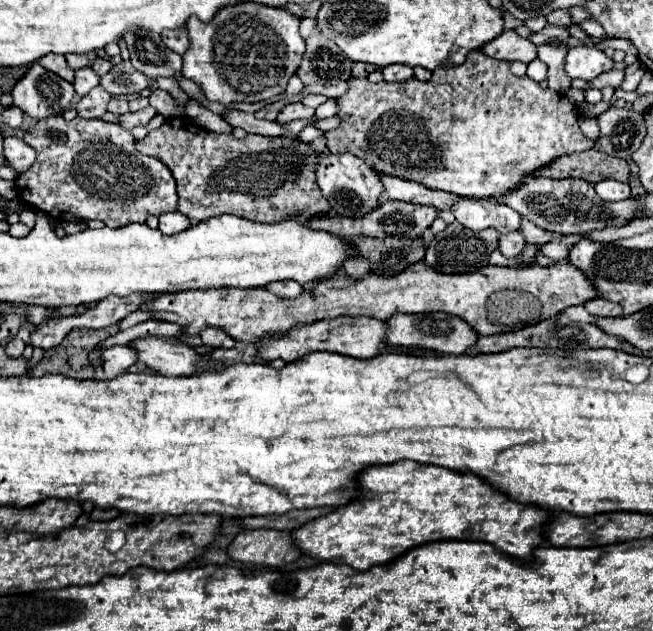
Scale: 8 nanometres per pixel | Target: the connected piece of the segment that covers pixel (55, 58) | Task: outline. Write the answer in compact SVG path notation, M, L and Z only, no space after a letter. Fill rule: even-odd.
M48 54L48 56L42 56L42 60L38 60L38 62L40 62L44 68L48 68L50 72L58 74L60 78L64 78L64 80L68 80L68 82L74 82L74 70L68 68L64 56Z

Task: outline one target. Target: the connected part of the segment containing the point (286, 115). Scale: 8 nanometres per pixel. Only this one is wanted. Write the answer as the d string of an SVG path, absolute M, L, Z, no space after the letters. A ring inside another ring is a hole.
M286 104L280 114L278 114L278 122L292 122L292 120L298 120L298 118L312 118L314 116L314 108L308 108L304 104Z

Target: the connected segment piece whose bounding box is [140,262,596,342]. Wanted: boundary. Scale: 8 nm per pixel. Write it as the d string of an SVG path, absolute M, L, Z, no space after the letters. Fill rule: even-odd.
M418 262L406 272L400 272L398 276L374 276L366 274L360 280L352 280L342 274L334 274L332 280L322 280L312 292L302 292L298 298L278 298L272 292L266 292L266 288L212 288L212 290L194 290L194 292L176 292L176 294L158 294L154 300L144 302L140 306L142 312L152 314L156 320L162 322L174 322L184 330L184 336L196 336L206 328L222 328L232 336L234 340L254 342L264 332L288 332L296 324L308 324L322 318L336 318L336 316L372 316L376 320L386 320L394 312L446 312L452 316L462 318L476 334L488 336L498 332L508 332L514 328L524 328L526 324L536 324L538 320L546 320L550 316L556 316L558 312L566 310L574 304L584 304L586 300L596 298L594 286L586 280L578 268L572 264L554 264L550 268L542 268L538 264L530 264L524 268L516 266L486 266L478 272L470 274L440 274L430 268L426 268L424 262Z

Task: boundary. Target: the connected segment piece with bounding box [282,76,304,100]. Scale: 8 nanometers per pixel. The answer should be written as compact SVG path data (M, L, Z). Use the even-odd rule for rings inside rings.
M292 76L292 78L290 78L290 82L288 82L286 92L282 94L282 98L284 98L284 100L286 100L286 98L294 98L294 96L302 94L302 90L304 90L304 86L302 86L302 82L298 80L298 76Z

